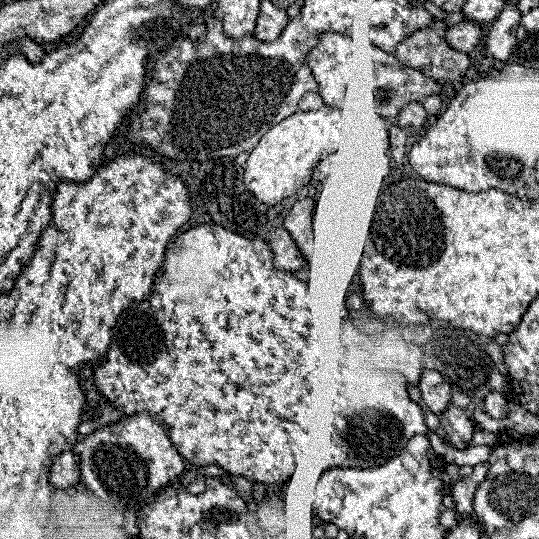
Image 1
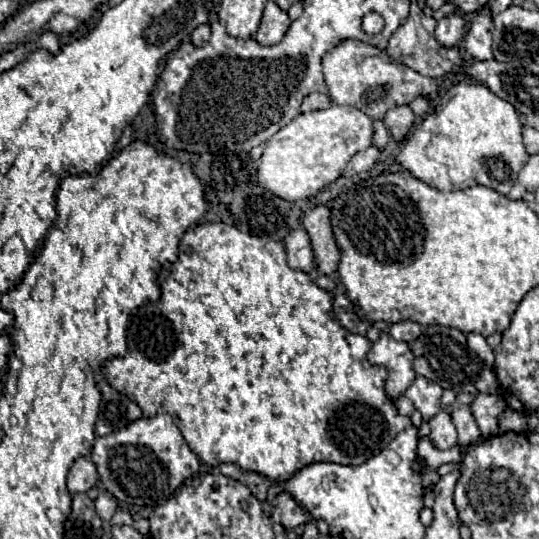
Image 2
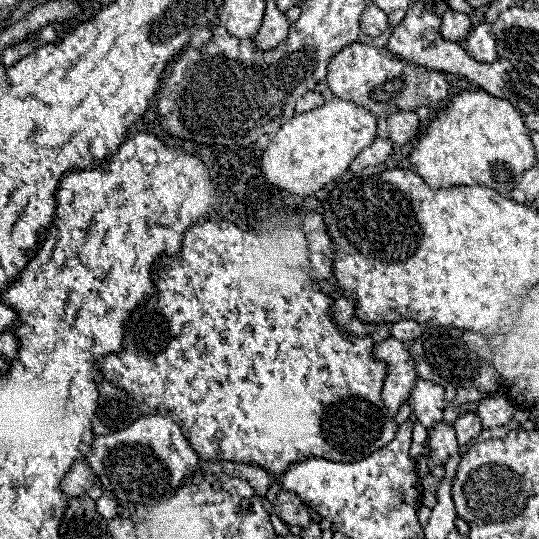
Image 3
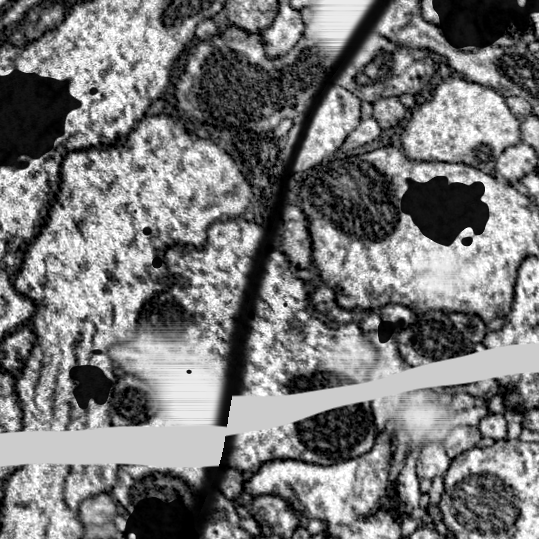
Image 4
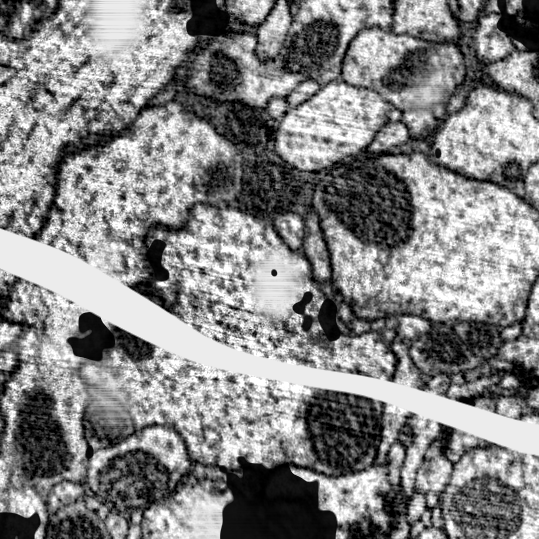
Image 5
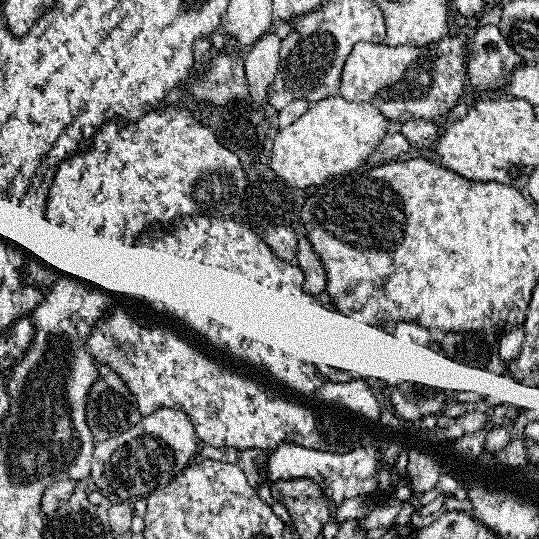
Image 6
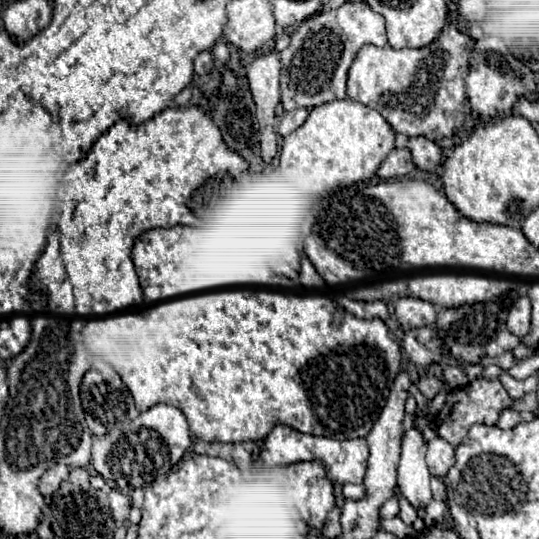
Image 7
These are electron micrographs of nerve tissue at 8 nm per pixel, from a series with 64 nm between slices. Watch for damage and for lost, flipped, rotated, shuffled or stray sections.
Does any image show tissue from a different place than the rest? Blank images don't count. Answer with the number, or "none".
none

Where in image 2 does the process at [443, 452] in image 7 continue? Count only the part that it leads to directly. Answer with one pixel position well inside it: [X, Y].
[444, 433]

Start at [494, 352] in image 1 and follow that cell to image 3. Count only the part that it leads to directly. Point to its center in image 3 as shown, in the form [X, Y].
[477, 342]

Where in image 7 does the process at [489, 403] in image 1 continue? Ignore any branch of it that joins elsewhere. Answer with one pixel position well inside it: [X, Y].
[508, 419]

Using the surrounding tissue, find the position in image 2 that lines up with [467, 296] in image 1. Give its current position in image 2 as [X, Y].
[455, 295]

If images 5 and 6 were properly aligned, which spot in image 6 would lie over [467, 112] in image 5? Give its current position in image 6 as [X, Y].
[466, 118]

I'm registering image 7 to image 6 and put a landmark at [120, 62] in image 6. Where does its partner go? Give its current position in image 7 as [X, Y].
[120, 75]

